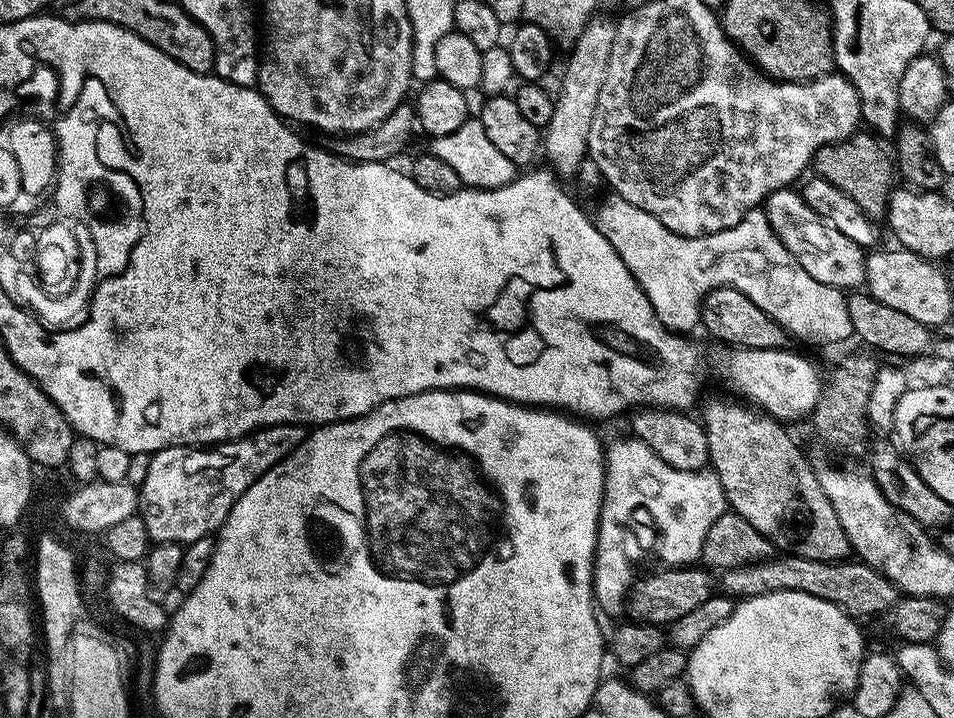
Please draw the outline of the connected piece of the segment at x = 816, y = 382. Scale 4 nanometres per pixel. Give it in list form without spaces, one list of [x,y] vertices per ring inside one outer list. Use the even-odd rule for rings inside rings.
[[[732,348],[728,356],[728,380],[737,392],[733,393],[781,422],[800,420],[803,416],[805,419],[815,408],[822,387],[822,376],[816,373],[815,366],[806,357],[788,351],[779,348]]]

